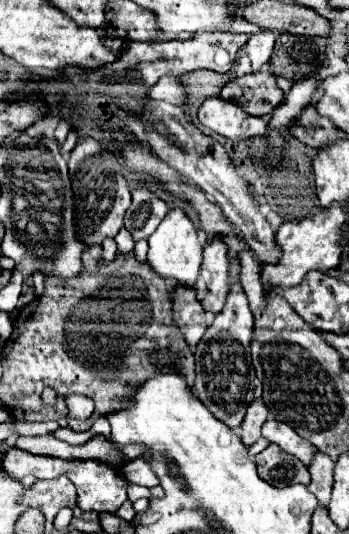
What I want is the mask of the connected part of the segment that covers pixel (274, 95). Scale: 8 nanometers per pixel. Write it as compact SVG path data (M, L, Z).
M264 66L260 72L230 80L222 88L220 96L242 106L248 114L254 116L272 114L272 108L276 108L276 104L284 100L284 92L278 88L276 76L268 66Z

